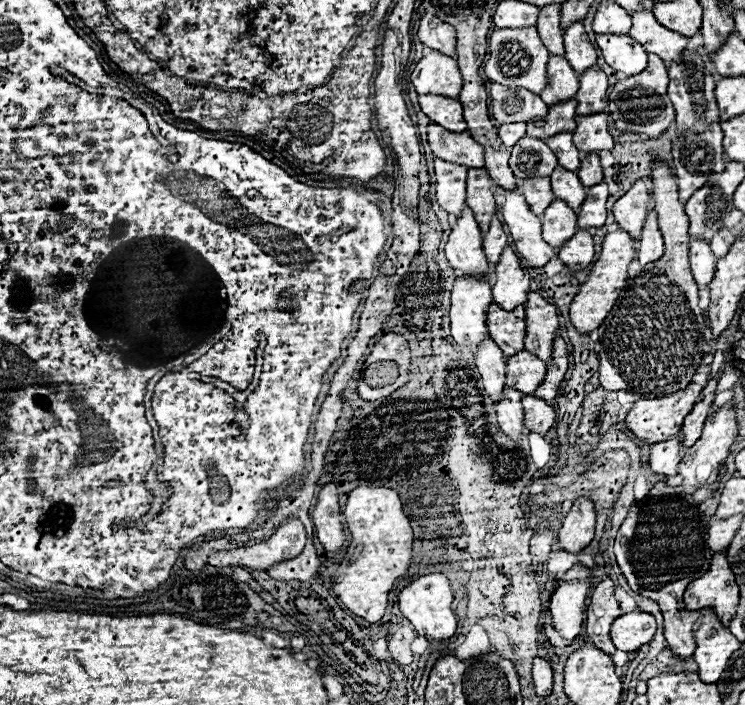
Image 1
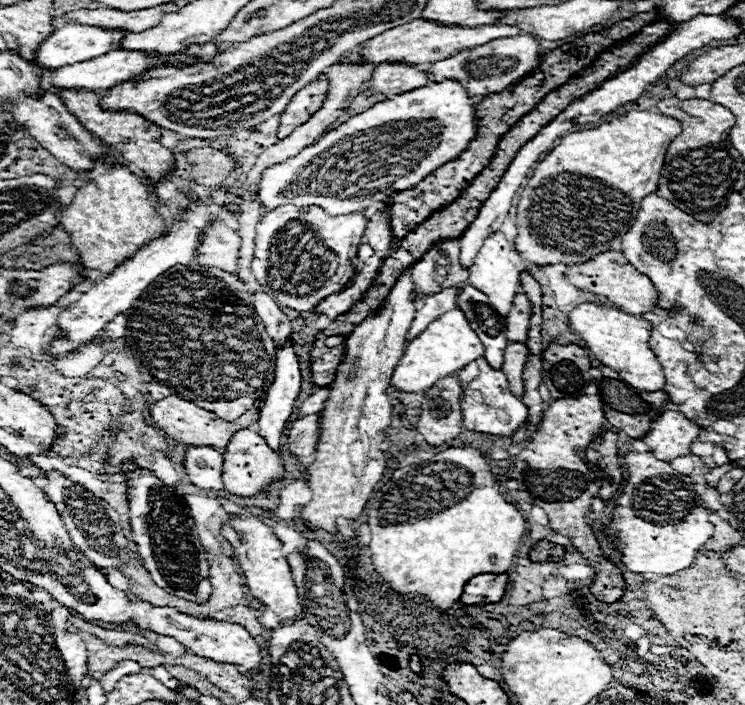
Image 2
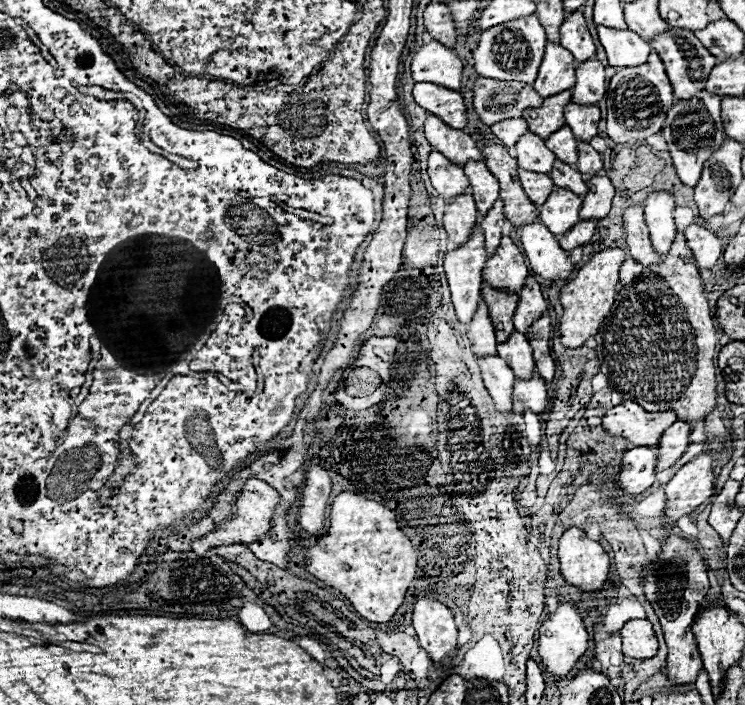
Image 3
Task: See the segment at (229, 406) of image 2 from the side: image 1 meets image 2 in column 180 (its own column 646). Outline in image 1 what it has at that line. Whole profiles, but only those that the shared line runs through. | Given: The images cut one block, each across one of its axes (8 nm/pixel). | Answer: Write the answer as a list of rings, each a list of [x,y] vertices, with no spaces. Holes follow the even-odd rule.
[[[660,160],[652,162],[652,184],[654,184],[654,210],[658,212],[660,230],[664,236],[666,252],[660,260],[644,266],[642,274],[636,278],[628,278],[626,286],[620,292],[614,308],[606,316],[606,320],[598,328],[598,376],[600,384],[608,390],[628,390],[640,396],[670,396],[678,390],[684,390],[700,360],[704,356],[704,310],[698,308],[698,286],[692,278],[690,256],[688,256],[688,216],[684,212],[684,202],[678,200],[678,186],[672,170],[666,168]]]

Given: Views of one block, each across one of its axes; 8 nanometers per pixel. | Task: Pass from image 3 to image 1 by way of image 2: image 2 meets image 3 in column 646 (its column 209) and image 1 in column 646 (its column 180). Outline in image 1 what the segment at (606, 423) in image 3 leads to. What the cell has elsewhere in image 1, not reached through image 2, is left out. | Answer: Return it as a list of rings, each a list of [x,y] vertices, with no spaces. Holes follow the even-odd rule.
[[[704,356],[702,364],[700,364],[700,370],[696,370],[696,376],[692,378],[692,384],[684,390],[684,392],[676,392],[672,396],[664,396],[664,398],[642,398],[638,402],[634,402],[634,408],[626,414],[626,426],[628,430],[644,440],[646,444],[656,444],[660,440],[670,440],[672,436],[676,436],[680,432],[680,424],[684,422],[684,416],[694,408],[702,388],[706,386],[708,382],[708,374],[710,374],[710,362],[712,362],[712,356]]]

